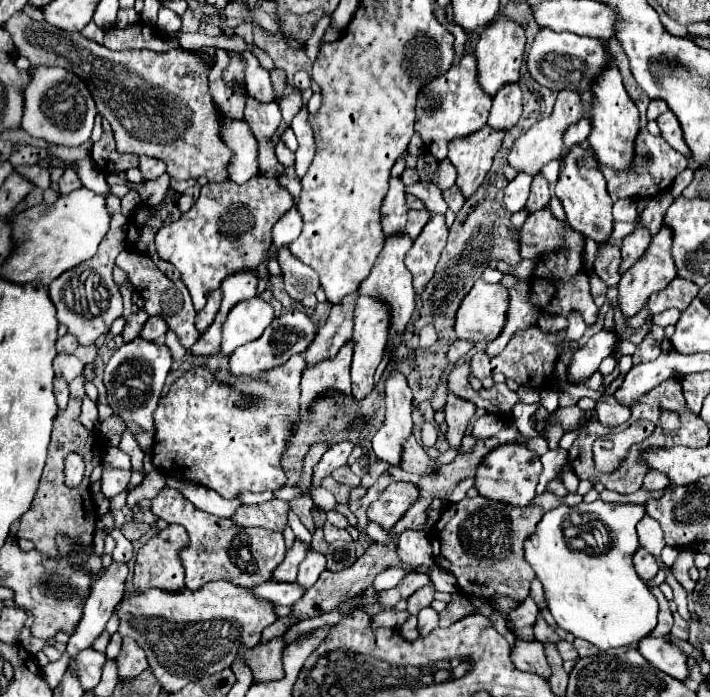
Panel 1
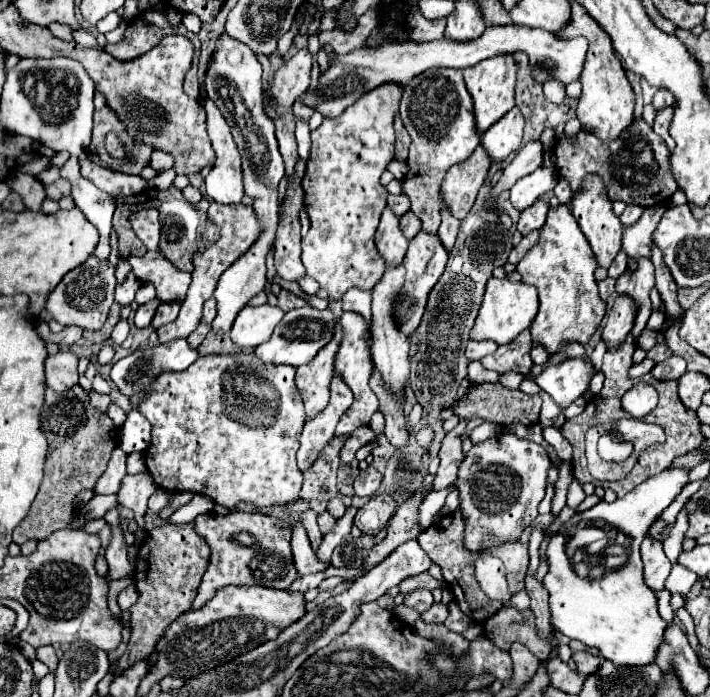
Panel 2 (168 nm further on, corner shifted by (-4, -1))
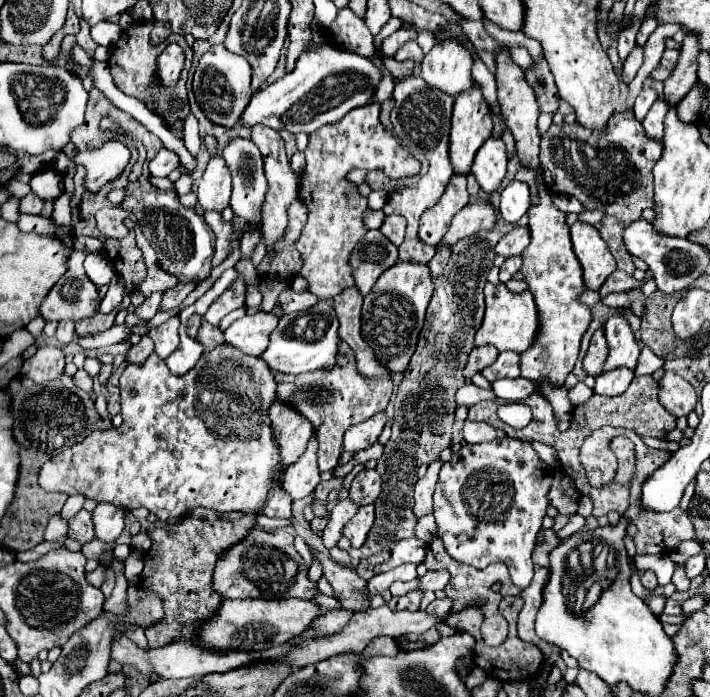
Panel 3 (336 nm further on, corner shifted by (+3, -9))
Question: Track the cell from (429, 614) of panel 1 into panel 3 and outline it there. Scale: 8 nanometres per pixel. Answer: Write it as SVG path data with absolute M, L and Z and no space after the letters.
M436 598L434 602L430 602L430 606L426 610L430 610L432 614L438 614L444 620L448 616L448 612L452 610L452 600L450 598L442 598L442 600Z

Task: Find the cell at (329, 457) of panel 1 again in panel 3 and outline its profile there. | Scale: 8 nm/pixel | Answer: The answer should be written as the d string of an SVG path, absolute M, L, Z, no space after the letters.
M378 412L374 414L374 418L368 418L366 422L350 426L344 436L344 450L360 452L372 446L378 440L384 424L386 424L386 412Z

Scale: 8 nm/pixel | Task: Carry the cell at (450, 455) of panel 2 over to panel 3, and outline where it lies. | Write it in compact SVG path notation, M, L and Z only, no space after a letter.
M434 460L428 464L428 472L424 478L420 478L416 482L416 490L414 490L414 516L422 518L426 514L432 512L432 494L434 494L434 486L438 482L438 470L440 470L442 462Z

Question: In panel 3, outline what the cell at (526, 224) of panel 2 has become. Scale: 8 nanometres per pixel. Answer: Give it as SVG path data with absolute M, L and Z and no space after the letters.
M516 226L512 232L508 232L494 248L494 252L498 256L504 256L504 258L512 258L512 256L520 256L524 252L524 248L528 246L528 240L530 234L526 234L526 226L520 228Z

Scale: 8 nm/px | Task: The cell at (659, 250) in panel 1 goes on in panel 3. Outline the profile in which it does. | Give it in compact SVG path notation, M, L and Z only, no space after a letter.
M596 330L592 340L590 340L590 346L588 346L588 352L582 360L582 368L588 376L598 376L598 372L602 370L602 362L606 358L606 338L604 338L604 330Z

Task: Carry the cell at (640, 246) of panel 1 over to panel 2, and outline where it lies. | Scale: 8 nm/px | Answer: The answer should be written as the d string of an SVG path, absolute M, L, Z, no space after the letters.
M635 258L635 270L625 270L619 278L617 278L617 294L629 294L633 298L637 298L637 302L641 302L641 310L637 312L637 322L633 326L633 336L637 338L645 326L645 322L651 316L651 300L649 300L649 292L655 286L655 278L653 278L653 262L649 258Z

